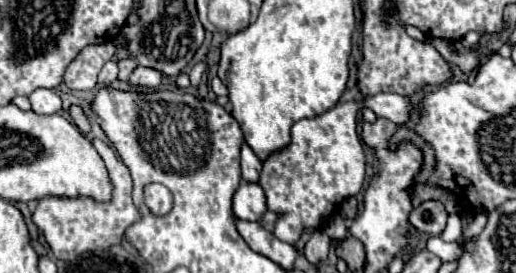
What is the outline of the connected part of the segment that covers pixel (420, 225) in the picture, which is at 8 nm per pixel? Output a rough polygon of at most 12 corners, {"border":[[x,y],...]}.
{"border":[[437,200],[413,208],[409,222],[419,232],[441,234],[447,210]]}

